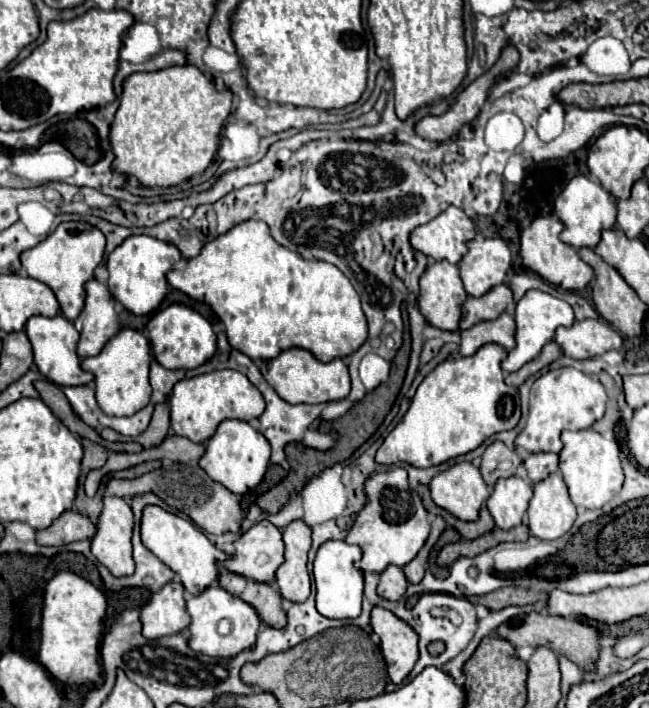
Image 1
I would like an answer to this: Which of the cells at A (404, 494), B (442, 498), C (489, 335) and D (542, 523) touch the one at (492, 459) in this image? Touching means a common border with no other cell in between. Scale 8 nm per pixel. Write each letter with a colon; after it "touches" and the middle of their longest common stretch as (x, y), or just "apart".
A: apart
B: touches (482, 477)
C: apart
D: apart

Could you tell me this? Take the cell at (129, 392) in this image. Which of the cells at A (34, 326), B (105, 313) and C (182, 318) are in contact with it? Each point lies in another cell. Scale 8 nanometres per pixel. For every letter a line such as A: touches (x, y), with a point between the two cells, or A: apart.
A: touches (87, 371)
B: touches (102, 347)
C: touches (149, 343)

